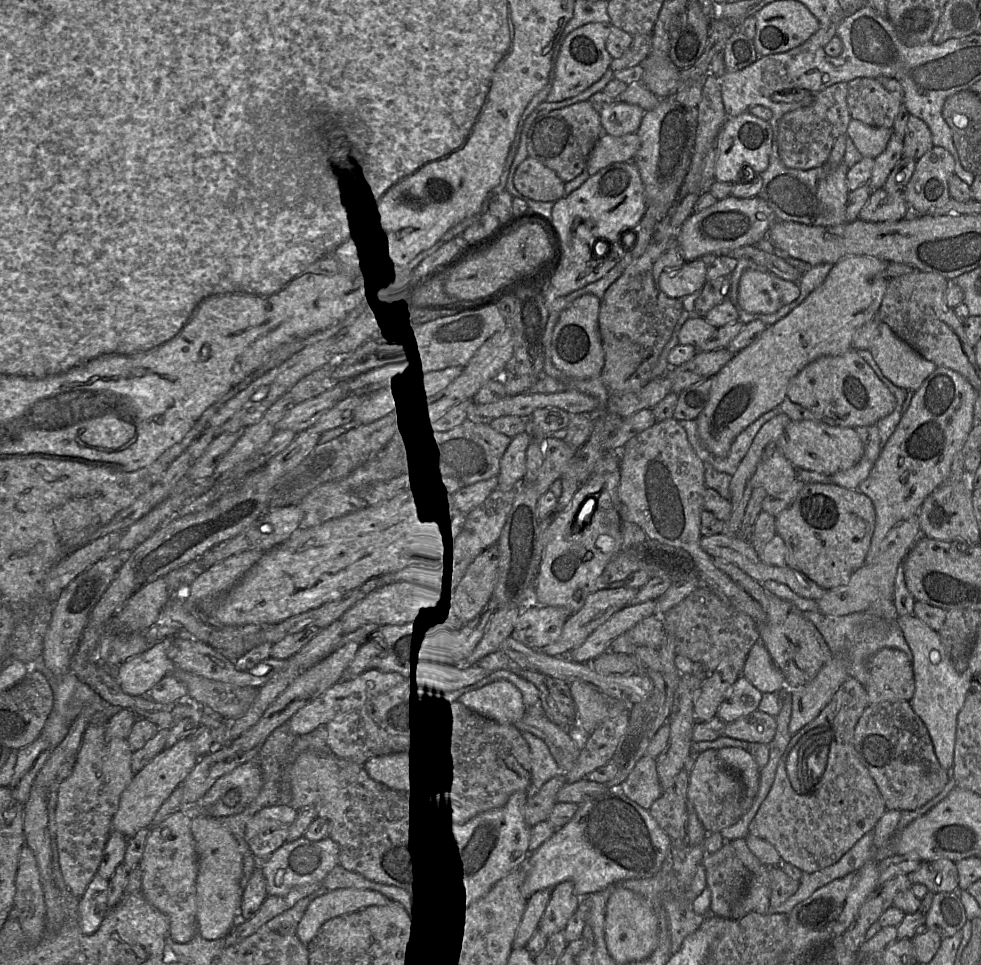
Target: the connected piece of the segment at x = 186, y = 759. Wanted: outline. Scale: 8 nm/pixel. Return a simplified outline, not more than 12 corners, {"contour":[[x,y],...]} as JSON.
{"contour":[[188,738],[165,748],[122,792],[112,830],[130,838],[199,757]]}

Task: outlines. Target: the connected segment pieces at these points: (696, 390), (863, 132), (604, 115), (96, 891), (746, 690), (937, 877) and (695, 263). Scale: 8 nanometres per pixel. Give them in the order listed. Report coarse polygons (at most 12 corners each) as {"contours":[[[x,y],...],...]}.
{"contours":[[[713,377],[682,390],[673,417],[697,419],[708,404]],[[852,118],[846,134],[863,157],[885,150],[893,129]],[[615,101],[599,113],[608,135],[636,133],[640,106]],[[96,873],[79,898],[79,926],[94,933],[107,914],[109,880]],[[743,675],[716,712],[725,723],[755,712],[762,692]],[[922,862],[908,874],[930,892],[958,892],[955,862]],[[707,262],[663,271],[657,286],[671,298],[700,290]]]}

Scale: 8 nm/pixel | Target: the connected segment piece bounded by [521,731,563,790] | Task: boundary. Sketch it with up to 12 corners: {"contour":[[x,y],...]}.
{"contour":[[521,731],[532,753],[532,790],[562,775],[544,739]]}

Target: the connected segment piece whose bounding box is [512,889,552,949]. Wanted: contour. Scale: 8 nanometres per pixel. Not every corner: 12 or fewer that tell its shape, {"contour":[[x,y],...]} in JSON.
{"contour":[[552,889],[528,899],[512,943],[525,947],[550,901]]}

